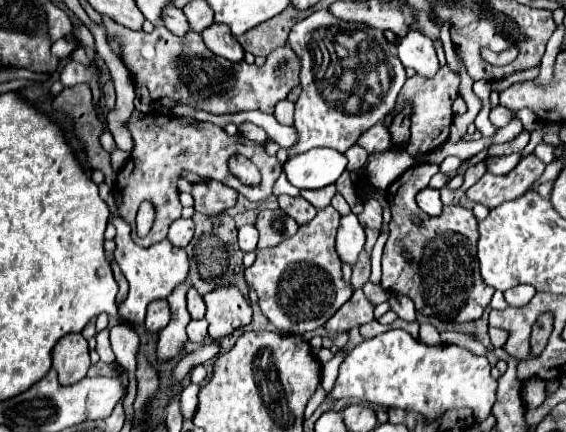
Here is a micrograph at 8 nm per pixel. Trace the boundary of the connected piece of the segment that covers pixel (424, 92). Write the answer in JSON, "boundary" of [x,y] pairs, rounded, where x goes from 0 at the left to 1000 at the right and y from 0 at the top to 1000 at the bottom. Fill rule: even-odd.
{"boundary":[[[792,150],[777,155],[777,164],[763,183],[753,183],[753,178],[742,178],[742,174],[717,183],[710,211],[703,215],[700,248],[693,252],[693,262],[686,262],[686,271],[675,275],[675,285],[682,294],[689,294],[689,285],[696,280],[696,271],[710,252],[717,252],[717,248],[728,252],[728,262],[724,262],[728,317],[724,317],[724,331],[717,340],[728,363],[753,359],[753,354],[767,350],[770,340],[777,340],[784,326],[792,326],[792,294],[799,285],[799,238],[809,225],[809,192],[813,192],[809,174]]]}

